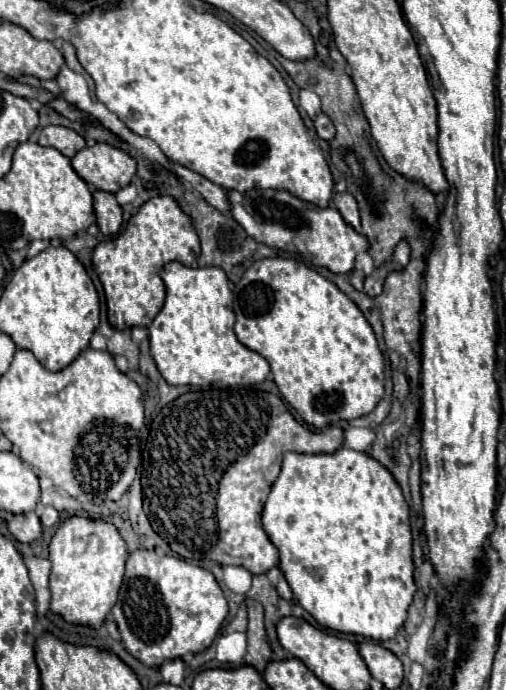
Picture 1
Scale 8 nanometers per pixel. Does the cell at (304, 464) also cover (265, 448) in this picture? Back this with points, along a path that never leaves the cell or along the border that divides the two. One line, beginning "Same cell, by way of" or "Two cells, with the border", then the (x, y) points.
Two cells, with the border (268, 535), (262, 524), (262, 512), (271, 487), (281, 472), (283, 455), (289, 451), (308, 454), (332, 453), (344, 446)

